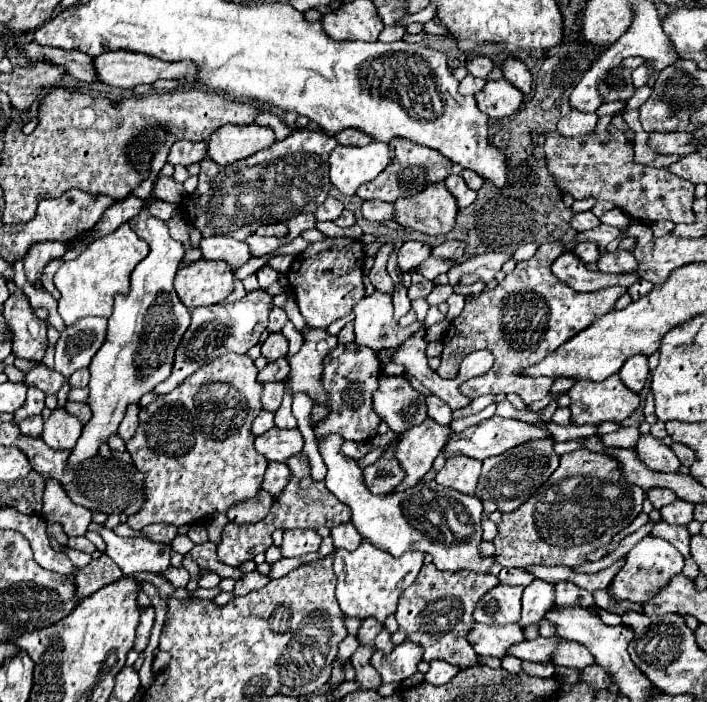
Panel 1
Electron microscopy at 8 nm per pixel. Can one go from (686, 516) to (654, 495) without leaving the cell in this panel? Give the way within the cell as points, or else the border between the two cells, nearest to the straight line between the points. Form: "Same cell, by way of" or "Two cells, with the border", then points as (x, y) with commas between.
Two cells, with the border (660, 510), (667, 506), (667, 504), (671, 504), (671, 502), (674, 502), (677, 498)

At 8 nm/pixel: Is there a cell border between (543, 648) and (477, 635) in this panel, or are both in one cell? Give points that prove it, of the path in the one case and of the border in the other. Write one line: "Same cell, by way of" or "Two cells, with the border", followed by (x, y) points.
Two cells, with the border (506, 655), (507, 650), (510, 647), (514, 647), (515, 644), (522, 643), (522, 641), (525, 640)

